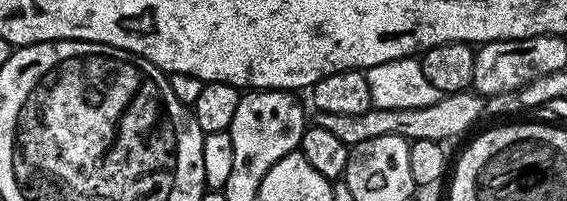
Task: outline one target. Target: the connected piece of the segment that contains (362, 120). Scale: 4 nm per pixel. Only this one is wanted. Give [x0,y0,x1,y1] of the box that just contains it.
[313,90,484,145]

